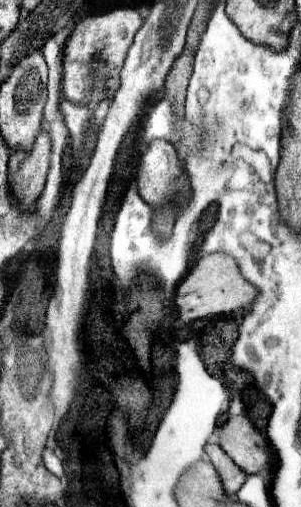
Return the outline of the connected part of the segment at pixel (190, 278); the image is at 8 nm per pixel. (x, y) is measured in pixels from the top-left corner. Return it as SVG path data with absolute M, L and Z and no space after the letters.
M207 254L201 256L183 282L177 288L175 304L179 308L179 322L187 324L197 318L217 316L217 314L231 314L237 310L247 310L249 304L257 298L257 288L247 282L237 266L237 262L229 254Z

